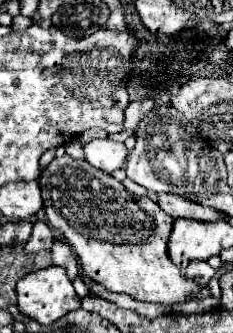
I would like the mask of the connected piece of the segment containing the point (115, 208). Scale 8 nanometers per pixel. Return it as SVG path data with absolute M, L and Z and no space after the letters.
M67 154L63 158L55 158L41 172L39 184L43 194L43 206L47 212L47 222L51 224L51 228L55 228L61 234L61 238L67 244L71 244L71 248L79 256L81 274L89 276L105 290L129 294L131 298L141 302L173 306L199 296L199 292L207 288L211 278L215 276L215 270L207 262L189 262L185 274L181 274L179 268L171 262L167 252L169 234L175 218L169 218L169 214L161 212L151 198L147 196L137 198L135 194L127 192L123 184L117 182L111 174L105 174L95 166L89 166L89 162L73 160Z

